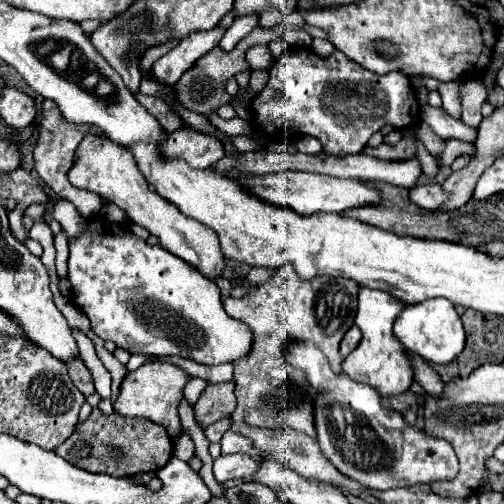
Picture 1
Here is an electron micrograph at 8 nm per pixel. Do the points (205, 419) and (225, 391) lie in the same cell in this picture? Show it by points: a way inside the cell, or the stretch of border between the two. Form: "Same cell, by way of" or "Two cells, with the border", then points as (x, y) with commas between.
Same cell, by way of (208, 418)

